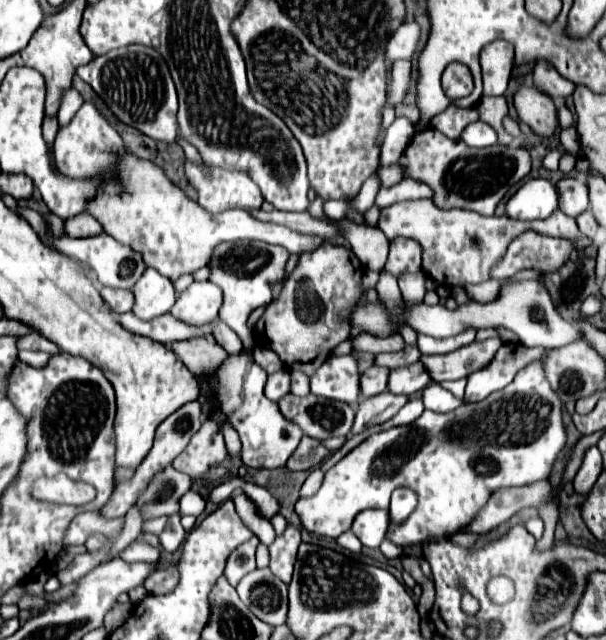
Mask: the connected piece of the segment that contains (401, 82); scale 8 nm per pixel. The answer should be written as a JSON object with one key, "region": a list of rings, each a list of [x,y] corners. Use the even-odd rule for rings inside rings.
{"region":[[[397,60],[393,64],[389,96],[387,96],[387,102],[383,108],[387,108],[387,106],[395,108],[397,104],[401,104],[405,94],[409,92],[409,84],[411,84],[411,62],[409,60]]]}

